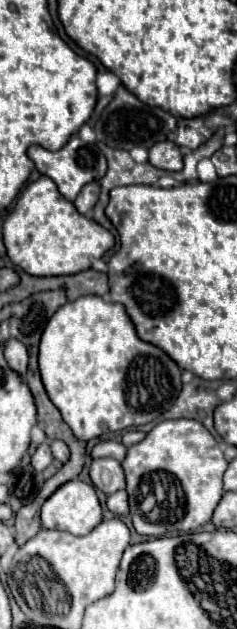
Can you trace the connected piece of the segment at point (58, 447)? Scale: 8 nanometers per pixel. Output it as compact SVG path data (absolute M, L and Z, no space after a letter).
M52 440L52 442L50 442L50 448L52 448L52 454L54 454L56 460L60 460L60 462L68 462L68 458L70 458L70 450L68 450L68 446L66 446L62 440Z

